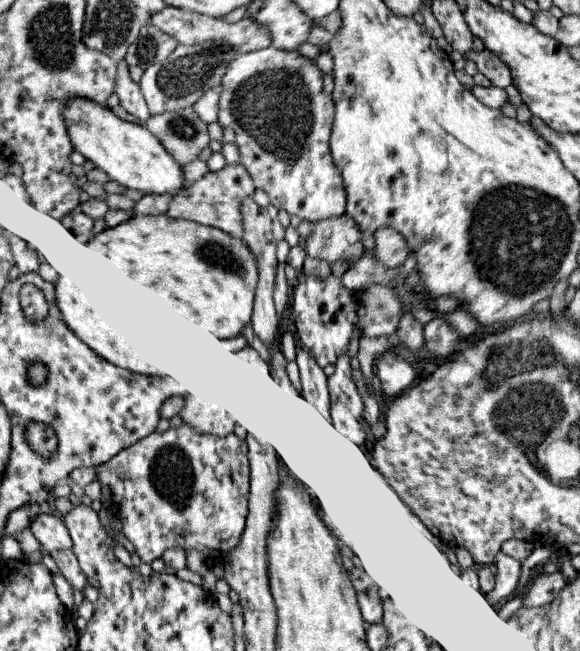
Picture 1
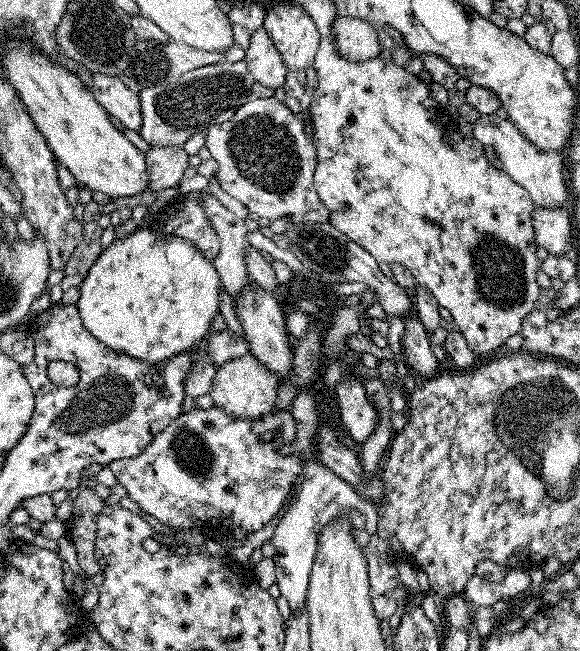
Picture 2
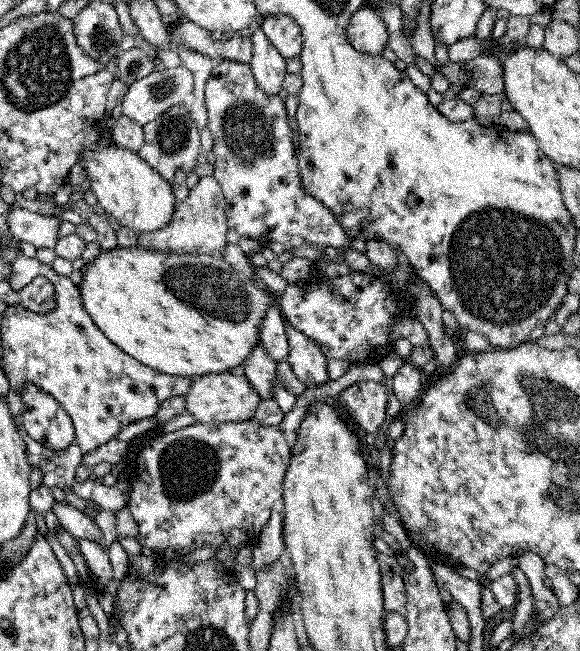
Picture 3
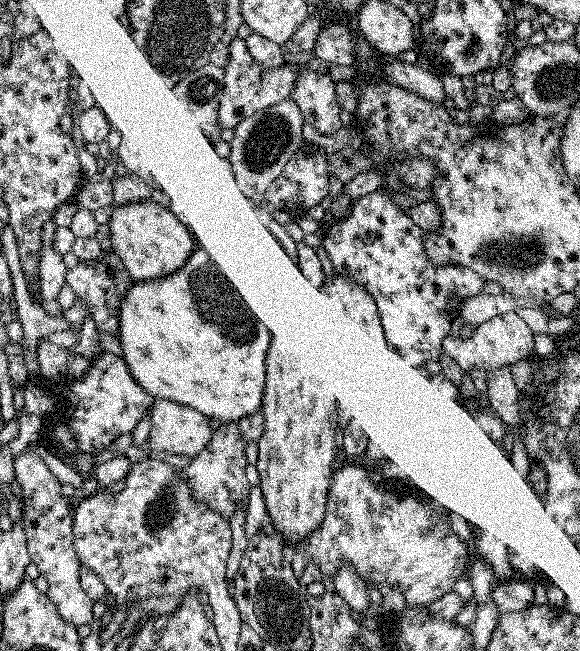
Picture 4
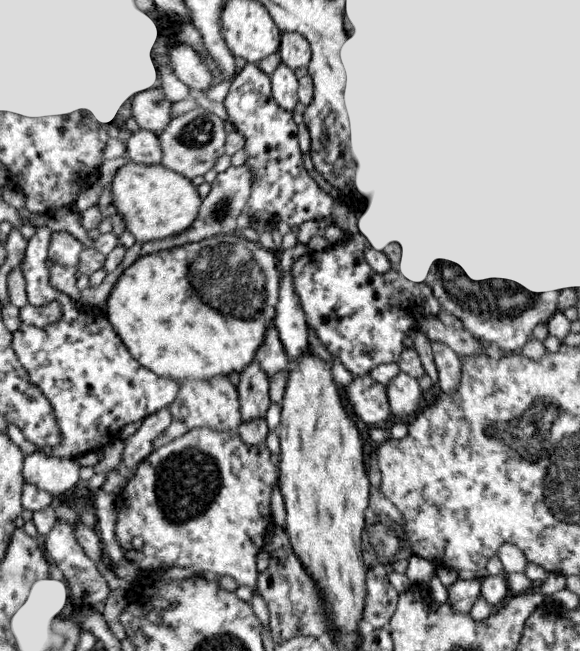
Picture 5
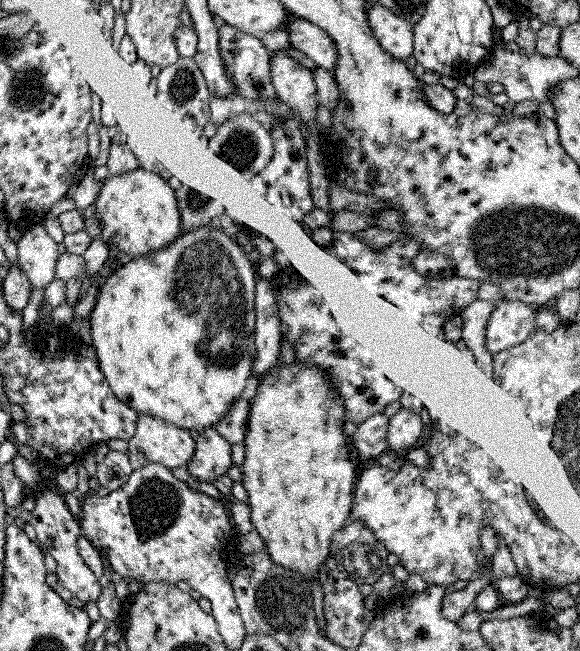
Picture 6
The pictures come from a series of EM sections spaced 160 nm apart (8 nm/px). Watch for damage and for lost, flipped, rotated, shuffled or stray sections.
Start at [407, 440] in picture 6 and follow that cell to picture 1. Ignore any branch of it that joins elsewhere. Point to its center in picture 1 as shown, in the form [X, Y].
[395, 375]

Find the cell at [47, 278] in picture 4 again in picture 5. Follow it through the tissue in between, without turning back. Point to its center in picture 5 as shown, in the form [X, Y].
[64, 251]

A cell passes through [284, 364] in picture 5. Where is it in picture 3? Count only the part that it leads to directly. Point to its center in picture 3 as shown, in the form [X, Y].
[273, 339]

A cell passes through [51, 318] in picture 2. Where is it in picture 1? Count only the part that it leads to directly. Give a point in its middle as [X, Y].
[93, 407]

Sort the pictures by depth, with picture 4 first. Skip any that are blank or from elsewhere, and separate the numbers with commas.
4, 6, 5, 3, 1, 2

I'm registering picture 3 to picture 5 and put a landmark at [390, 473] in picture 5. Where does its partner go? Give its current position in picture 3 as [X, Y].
[396, 469]

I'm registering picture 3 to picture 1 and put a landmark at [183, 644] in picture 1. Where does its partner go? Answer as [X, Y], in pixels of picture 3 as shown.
[204, 620]

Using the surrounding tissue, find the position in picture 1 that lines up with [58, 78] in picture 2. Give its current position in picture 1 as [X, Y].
[78, 81]

